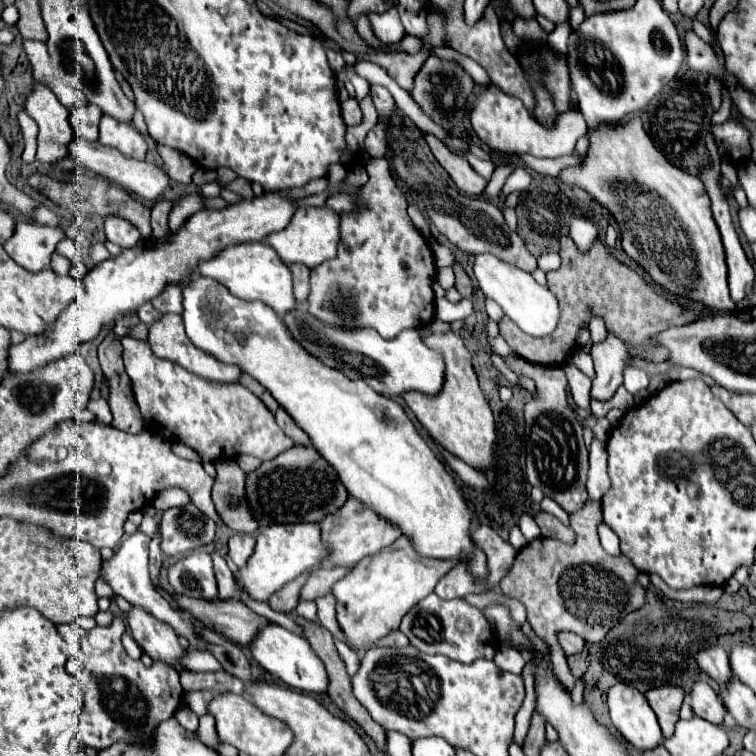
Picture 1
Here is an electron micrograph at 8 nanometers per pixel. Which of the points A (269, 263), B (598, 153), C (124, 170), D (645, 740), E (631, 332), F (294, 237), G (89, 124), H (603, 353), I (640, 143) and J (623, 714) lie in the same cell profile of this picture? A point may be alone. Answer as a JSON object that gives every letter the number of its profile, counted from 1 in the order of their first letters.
{"A":1,"B":2,"C":3,"D":4,"E":5,"F":6,"G":7,"H":8,"I":2,"J":4}

